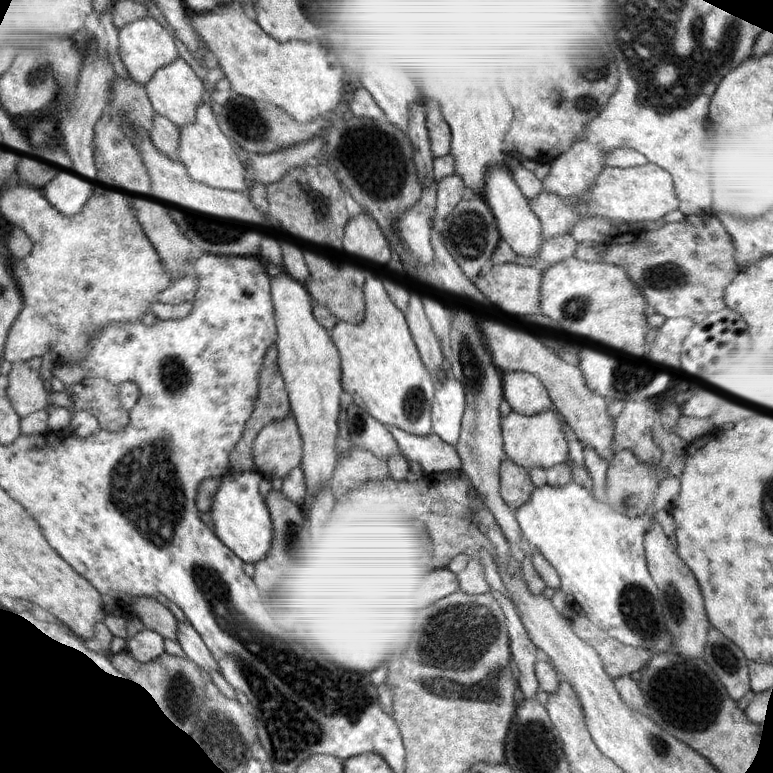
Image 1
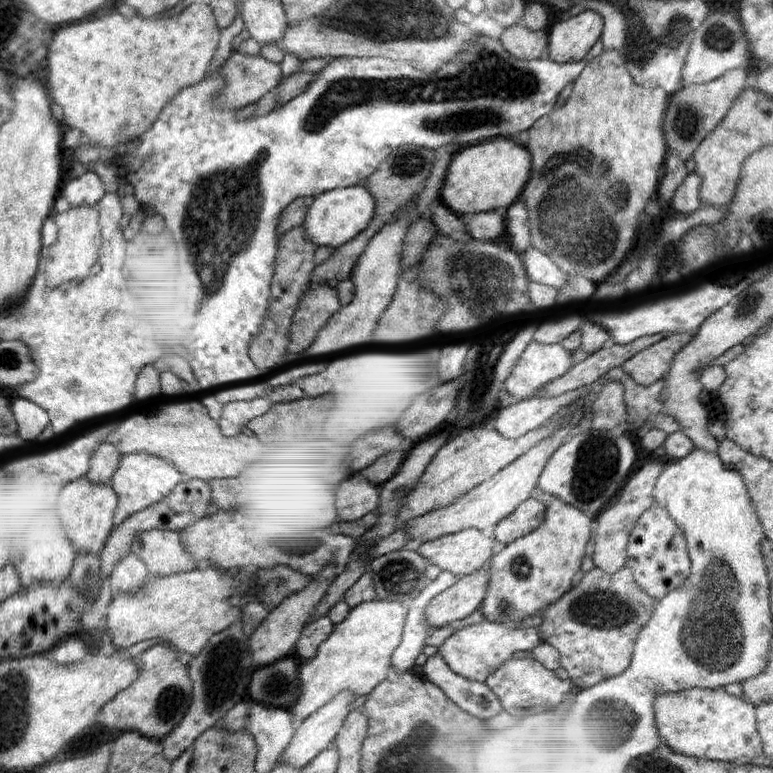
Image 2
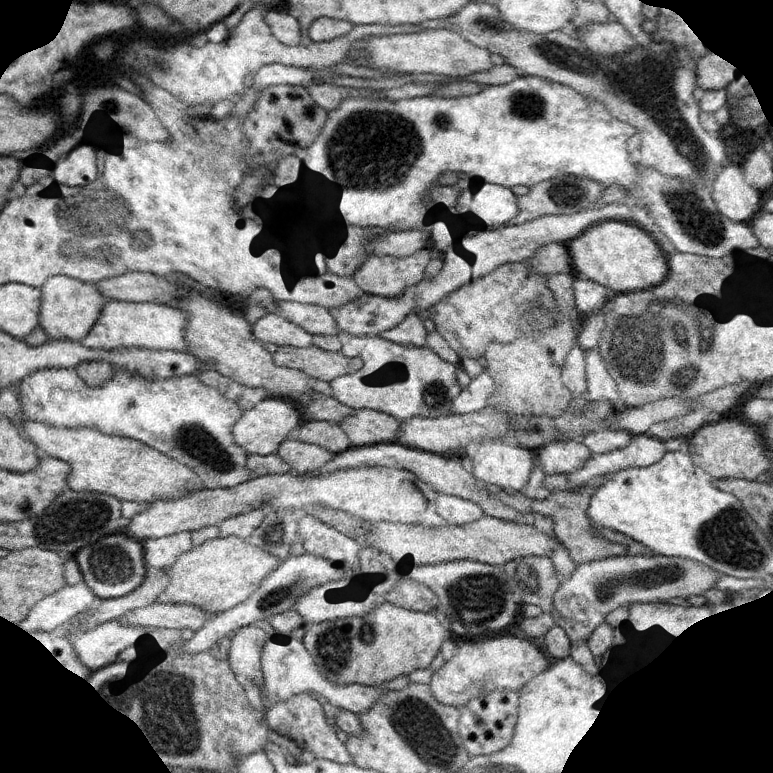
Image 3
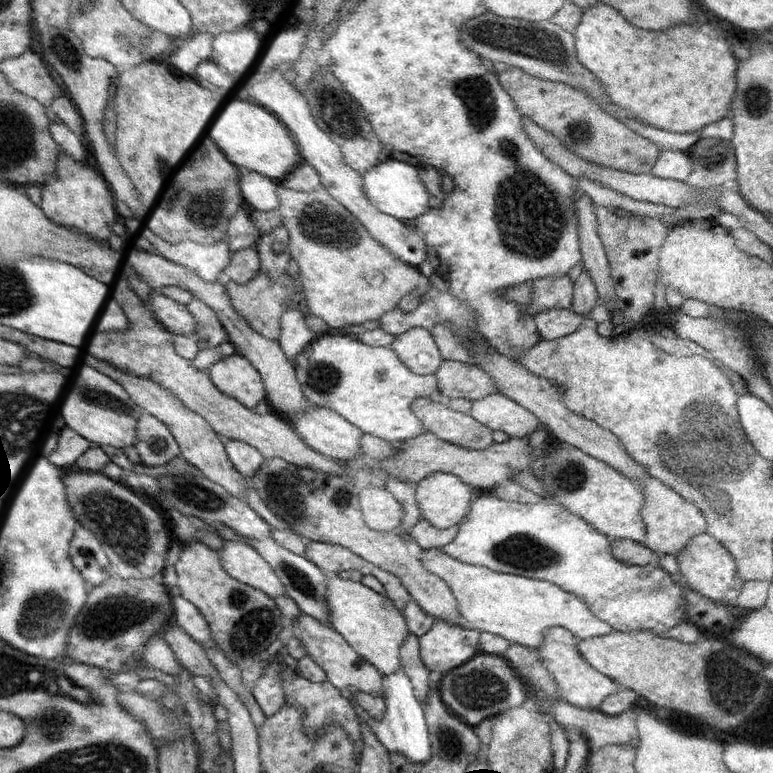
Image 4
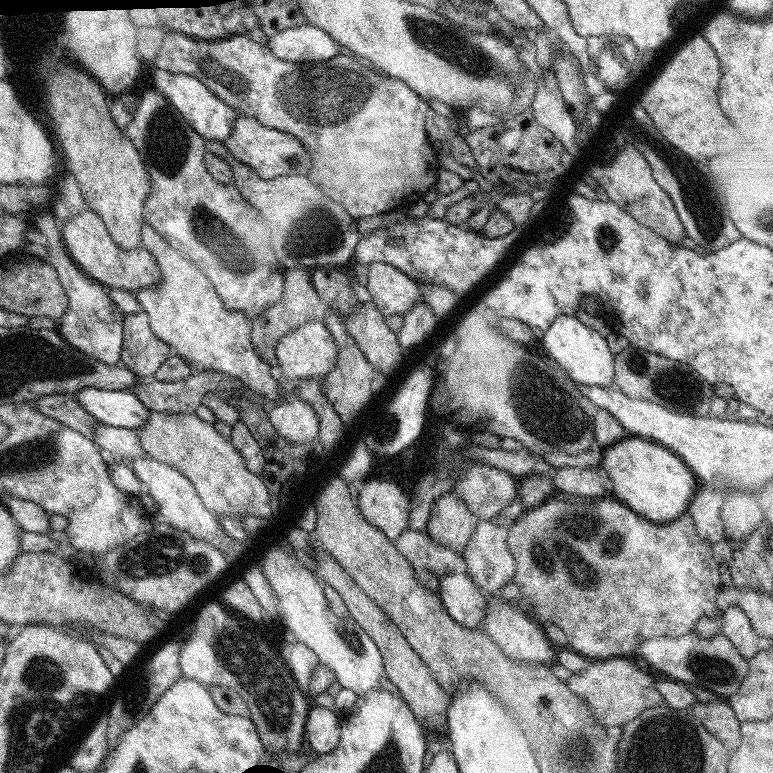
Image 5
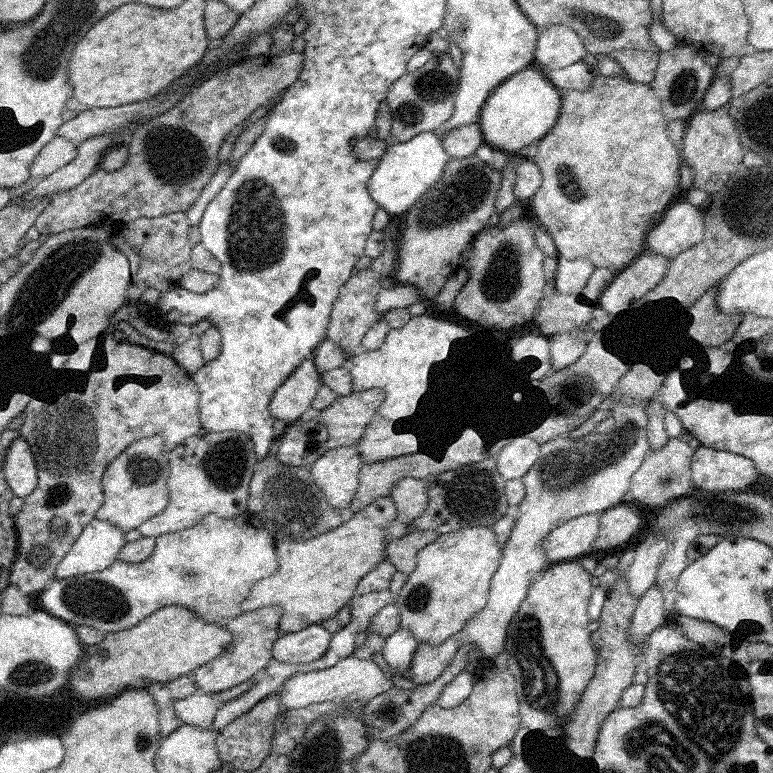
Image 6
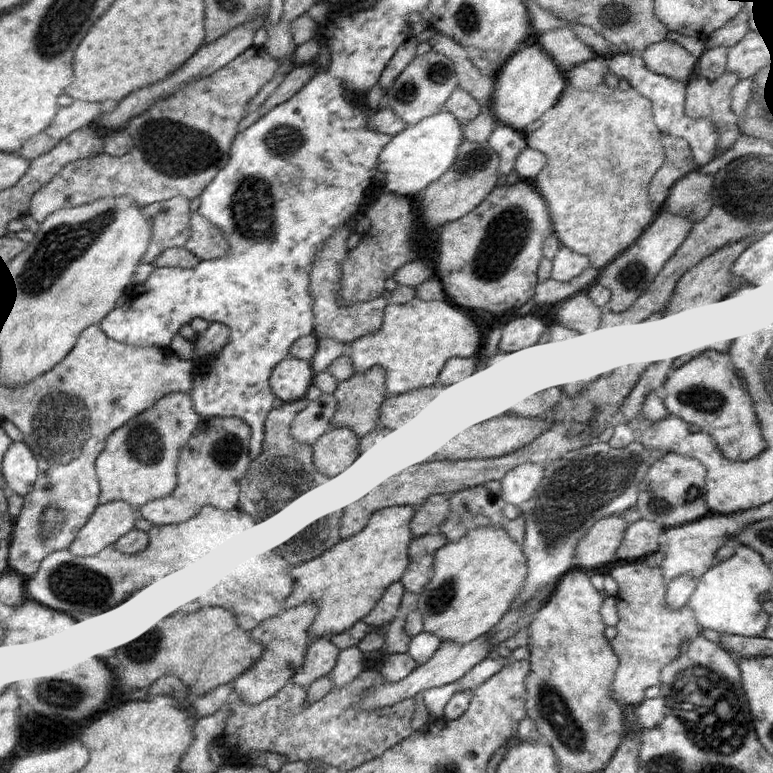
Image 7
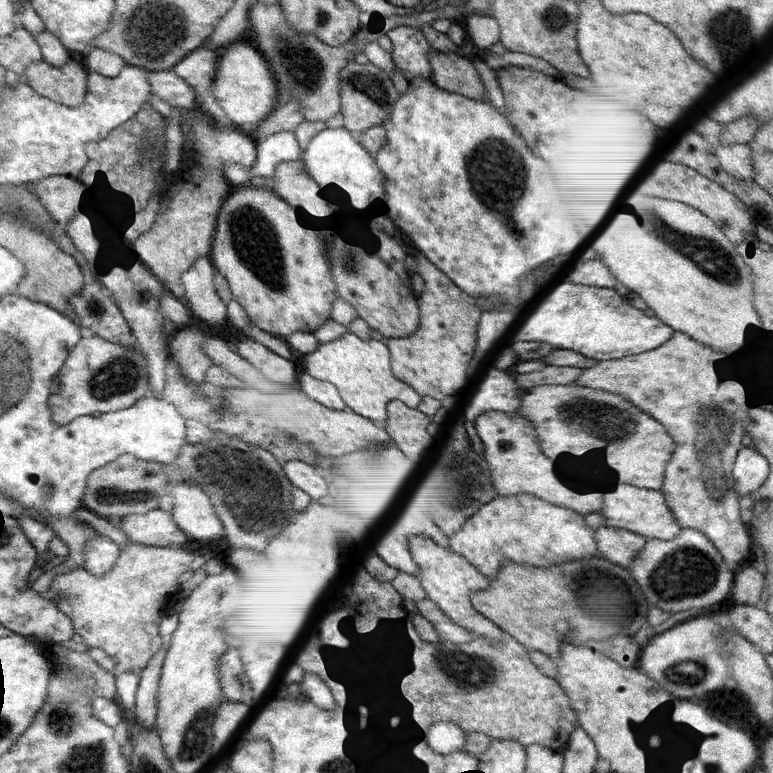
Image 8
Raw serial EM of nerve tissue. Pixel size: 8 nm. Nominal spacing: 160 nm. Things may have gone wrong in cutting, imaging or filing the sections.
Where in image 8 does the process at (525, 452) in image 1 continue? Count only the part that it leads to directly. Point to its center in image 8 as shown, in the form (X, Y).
(279, 372)

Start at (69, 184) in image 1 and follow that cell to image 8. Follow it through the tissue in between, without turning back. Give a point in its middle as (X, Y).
(748, 469)

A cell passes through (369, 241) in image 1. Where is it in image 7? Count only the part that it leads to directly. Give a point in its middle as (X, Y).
(338, 451)

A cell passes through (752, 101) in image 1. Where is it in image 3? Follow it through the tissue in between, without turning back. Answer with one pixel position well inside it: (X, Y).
(564, 717)

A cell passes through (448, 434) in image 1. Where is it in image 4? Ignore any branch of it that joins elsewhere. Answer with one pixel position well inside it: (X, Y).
(293, 334)

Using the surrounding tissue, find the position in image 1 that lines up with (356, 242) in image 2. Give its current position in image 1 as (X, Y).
(279, 524)

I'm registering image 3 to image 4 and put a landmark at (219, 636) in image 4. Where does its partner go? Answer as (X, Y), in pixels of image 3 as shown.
(346, 690)

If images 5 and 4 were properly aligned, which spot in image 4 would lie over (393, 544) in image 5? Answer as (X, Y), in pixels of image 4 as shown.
(211, 365)

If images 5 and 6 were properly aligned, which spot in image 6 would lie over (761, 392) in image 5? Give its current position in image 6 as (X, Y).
(427, 6)

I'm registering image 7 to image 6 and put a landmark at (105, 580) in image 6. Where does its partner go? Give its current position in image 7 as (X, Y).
(100, 569)

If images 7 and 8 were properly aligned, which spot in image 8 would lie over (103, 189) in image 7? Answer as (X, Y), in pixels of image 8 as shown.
(658, 195)

